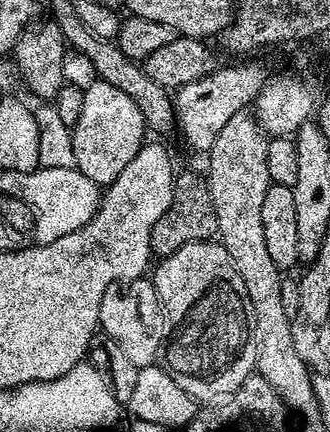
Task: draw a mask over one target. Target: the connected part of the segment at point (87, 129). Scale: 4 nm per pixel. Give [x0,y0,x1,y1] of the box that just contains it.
[71,80,145,188]

